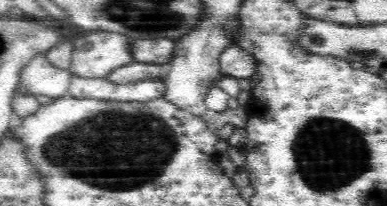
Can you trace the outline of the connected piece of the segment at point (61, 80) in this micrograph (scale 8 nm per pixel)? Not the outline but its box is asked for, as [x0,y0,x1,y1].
[19,53,71,99]

